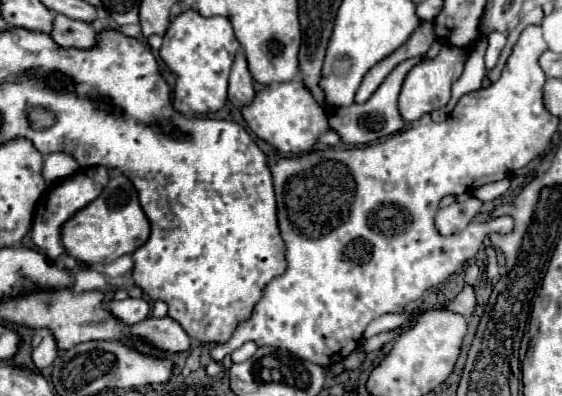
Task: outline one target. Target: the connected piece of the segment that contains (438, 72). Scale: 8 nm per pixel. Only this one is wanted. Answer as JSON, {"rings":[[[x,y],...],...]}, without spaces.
{"rings":[[[444,44],[438,58],[424,60],[408,72],[408,76],[404,80],[404,86],[402,86],[402,92],[400,92],[400,98],[398,98],[398,108],[400,108],[400,114],[406,122],[414,122],[428,112],[440,110],[440,108],[446,106],[446,102],[450,100],[452,82],[462,76],[468,54],[470,54],[468,48],[458,48],[458,46]]]}

